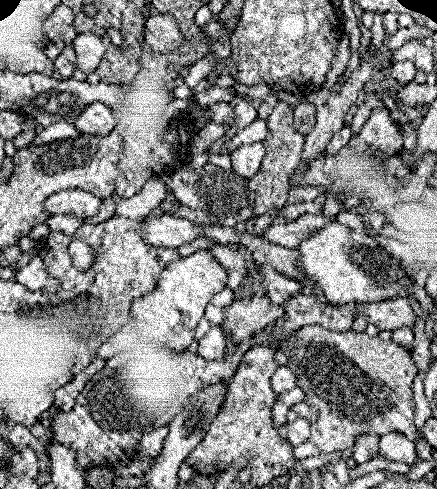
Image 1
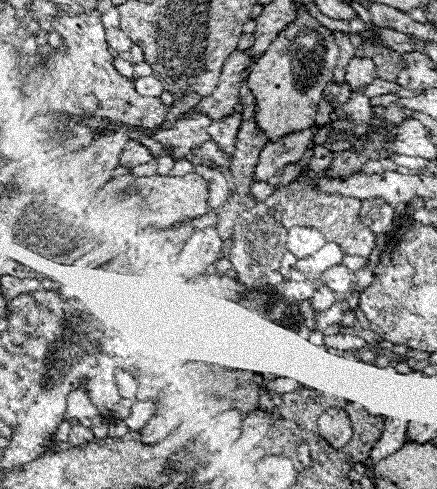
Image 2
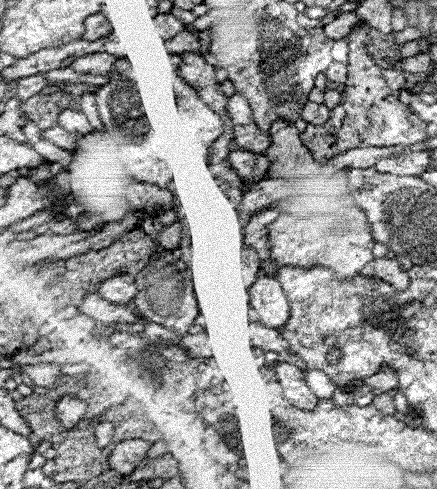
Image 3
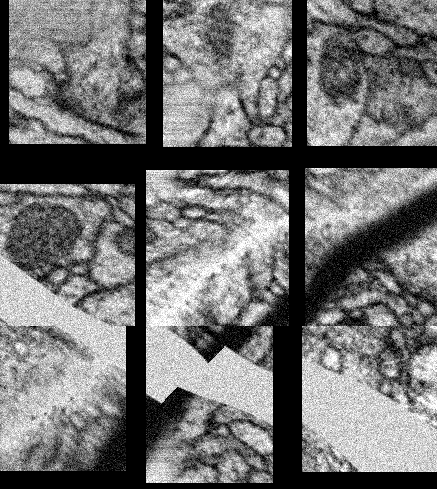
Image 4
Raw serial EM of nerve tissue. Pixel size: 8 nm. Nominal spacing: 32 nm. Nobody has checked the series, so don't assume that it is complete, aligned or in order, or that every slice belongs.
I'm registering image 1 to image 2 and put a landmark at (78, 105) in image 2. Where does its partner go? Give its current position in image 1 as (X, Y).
(219, 422)

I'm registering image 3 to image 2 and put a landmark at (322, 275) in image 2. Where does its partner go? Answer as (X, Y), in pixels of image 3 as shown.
(96, 322)

